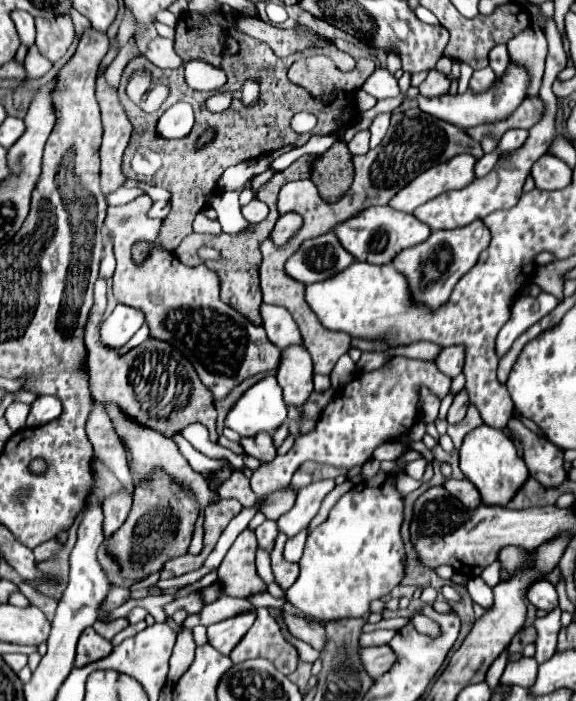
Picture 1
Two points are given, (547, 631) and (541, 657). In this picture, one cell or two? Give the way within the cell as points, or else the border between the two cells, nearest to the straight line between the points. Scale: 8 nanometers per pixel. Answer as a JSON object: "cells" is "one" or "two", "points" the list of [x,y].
{"cells":"one","points":[[542,644]]}

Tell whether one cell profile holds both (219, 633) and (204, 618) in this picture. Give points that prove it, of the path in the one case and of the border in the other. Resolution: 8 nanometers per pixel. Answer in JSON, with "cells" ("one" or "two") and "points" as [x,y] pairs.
{"cells":"two","points":[[206,628],[209,627],[209,625],[219,623],[219,621],[234,618],[235,615],[244,614],[247,611],[254,609]]}

